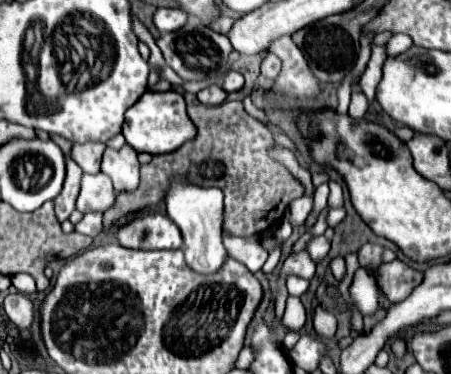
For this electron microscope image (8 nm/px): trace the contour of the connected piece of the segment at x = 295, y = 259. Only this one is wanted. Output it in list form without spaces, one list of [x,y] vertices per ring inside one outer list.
[[[298,251],[298,253],[290,253],[284,263],[282,269],[278,273],[276,285],[278,285],[278,297],[276,297],[276,317],[282,317],[284,311],[284,303],[288,299],[288,291],[286,291],[286,279],[290,275],[302,277],[302,279],[312,279],[316,271],[316,263],[310,259],[310,255],[306,251]]]

